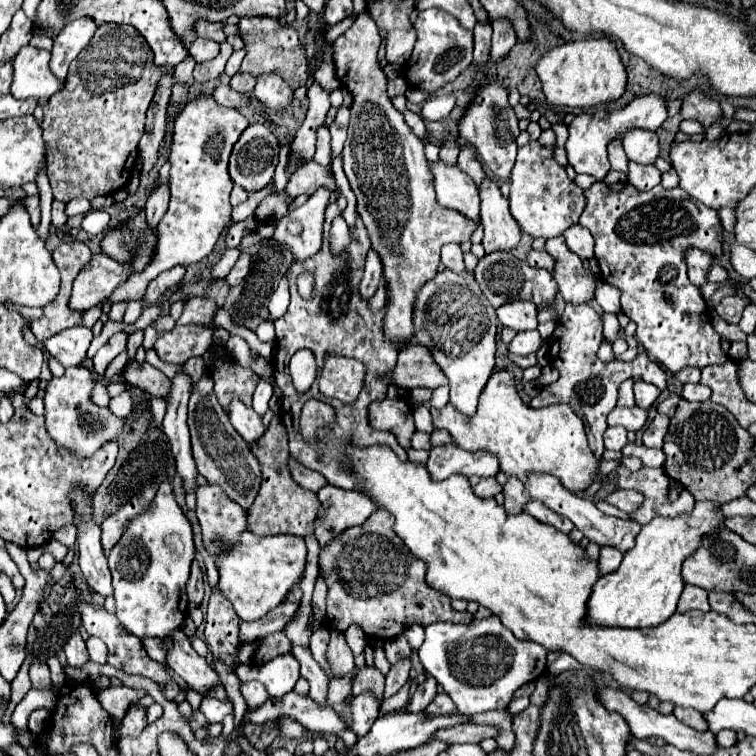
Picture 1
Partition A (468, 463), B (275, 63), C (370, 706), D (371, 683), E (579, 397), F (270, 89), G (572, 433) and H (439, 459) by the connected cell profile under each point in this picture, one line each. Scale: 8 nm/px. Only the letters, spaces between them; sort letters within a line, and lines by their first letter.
A H
B
C
D
E
F
G

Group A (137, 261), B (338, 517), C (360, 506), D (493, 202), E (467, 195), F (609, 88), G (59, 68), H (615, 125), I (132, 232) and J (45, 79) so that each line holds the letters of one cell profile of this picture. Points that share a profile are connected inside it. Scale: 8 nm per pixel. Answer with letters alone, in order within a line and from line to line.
A I
B C
D
E
F
G
H
J

